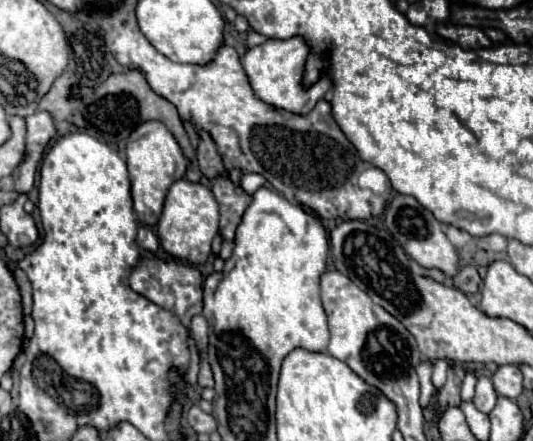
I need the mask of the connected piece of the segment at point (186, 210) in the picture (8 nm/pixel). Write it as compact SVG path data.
M187 179L175 181L167 191L165 207L157 225L161 247L169 255L179 257L187 263L193 265L205 263L211 253L211 241L217 235L217 229L219 229L219 207L213 193L201 183L191 183Z

